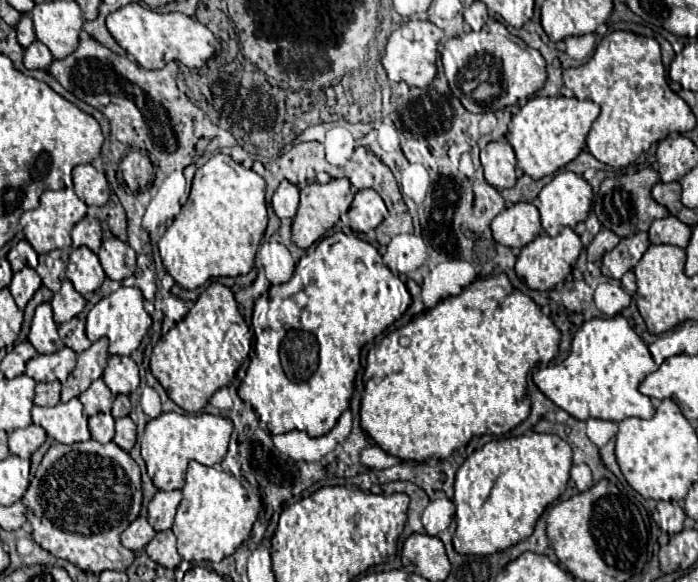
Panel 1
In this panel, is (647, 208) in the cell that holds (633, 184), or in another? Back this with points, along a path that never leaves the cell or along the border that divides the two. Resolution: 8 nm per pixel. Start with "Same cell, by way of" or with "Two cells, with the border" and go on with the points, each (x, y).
Same cell, by way of (641, 198)

